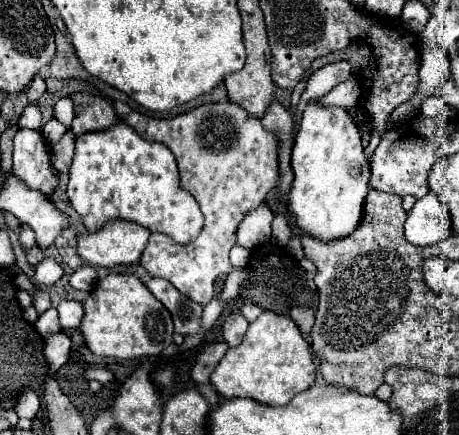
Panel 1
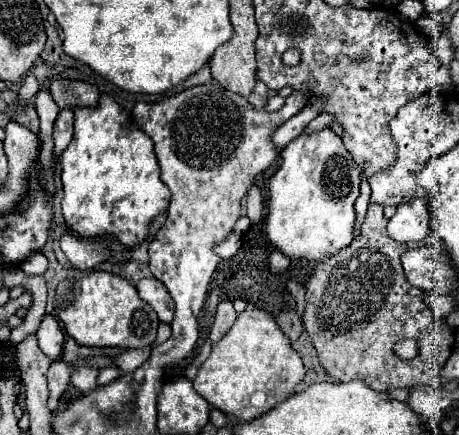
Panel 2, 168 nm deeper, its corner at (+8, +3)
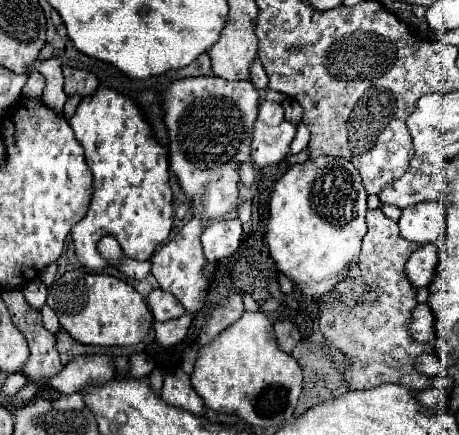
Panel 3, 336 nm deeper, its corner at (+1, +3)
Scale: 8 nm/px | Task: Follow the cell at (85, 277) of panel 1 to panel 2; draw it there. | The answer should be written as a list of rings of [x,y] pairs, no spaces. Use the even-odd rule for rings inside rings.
[[[64,234],[60,240],[60,248],[74,268],[92,270],[94,266],[108,260],[110,238],[98,238],[96,242],[88,242],[88,240],[78,240],[72,234]]]

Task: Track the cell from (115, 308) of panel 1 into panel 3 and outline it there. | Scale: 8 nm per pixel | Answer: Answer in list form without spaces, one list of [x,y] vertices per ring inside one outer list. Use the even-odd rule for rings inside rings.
[[[65,272],[49,286],[47,306],[59,316],[61,326],[81,344],[133,346],[149,334],[153,324],[153,314],[145,298],[131,284],[107,274]]]

